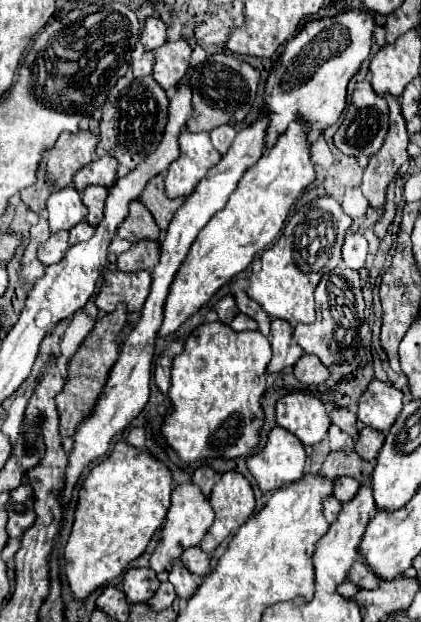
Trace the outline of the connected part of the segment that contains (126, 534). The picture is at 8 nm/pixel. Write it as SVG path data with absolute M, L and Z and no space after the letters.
M118 442L110 456L102 460L98 466L90 470L86 476L80 492L78 492L78 506L74 512L74 524L64 548L64 562L66 562L66 580L70 586L70 594L76 600L88 598L96 588L106 582L112 582L120 576L132 560L136 560L146 546L154 532L162 526L166 512L170 508L170 492L172 492L172 476L168 468L146 454L144 450L136 450L126 442Z

